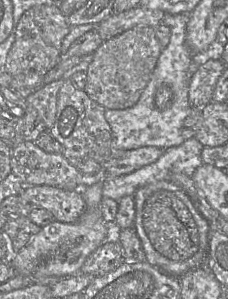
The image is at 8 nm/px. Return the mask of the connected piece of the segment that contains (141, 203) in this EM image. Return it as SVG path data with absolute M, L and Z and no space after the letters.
M161 180L139 188L133 197L134 228L150 265L176 276L206 265L211 232L192 207L189 195L181 187Z

